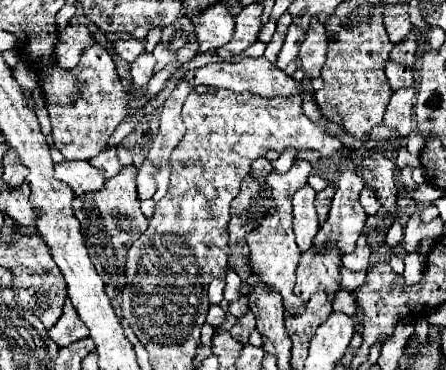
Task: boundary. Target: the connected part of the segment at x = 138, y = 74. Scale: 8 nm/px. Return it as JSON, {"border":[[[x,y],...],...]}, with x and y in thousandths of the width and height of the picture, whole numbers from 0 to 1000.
{"border":[[[316,146],[298,173],[294,173],[294,216],[307,238],[321,238],[334,211],[343,205],[343,178],[348,178],[348,157],[343,146]]]}

